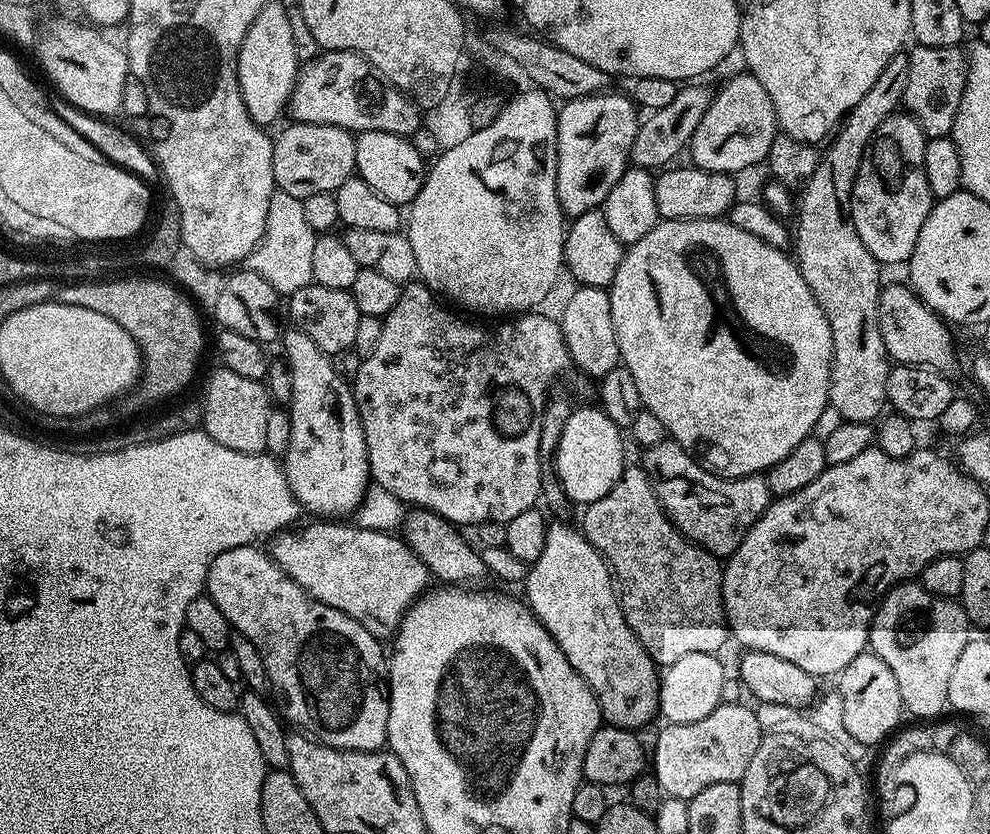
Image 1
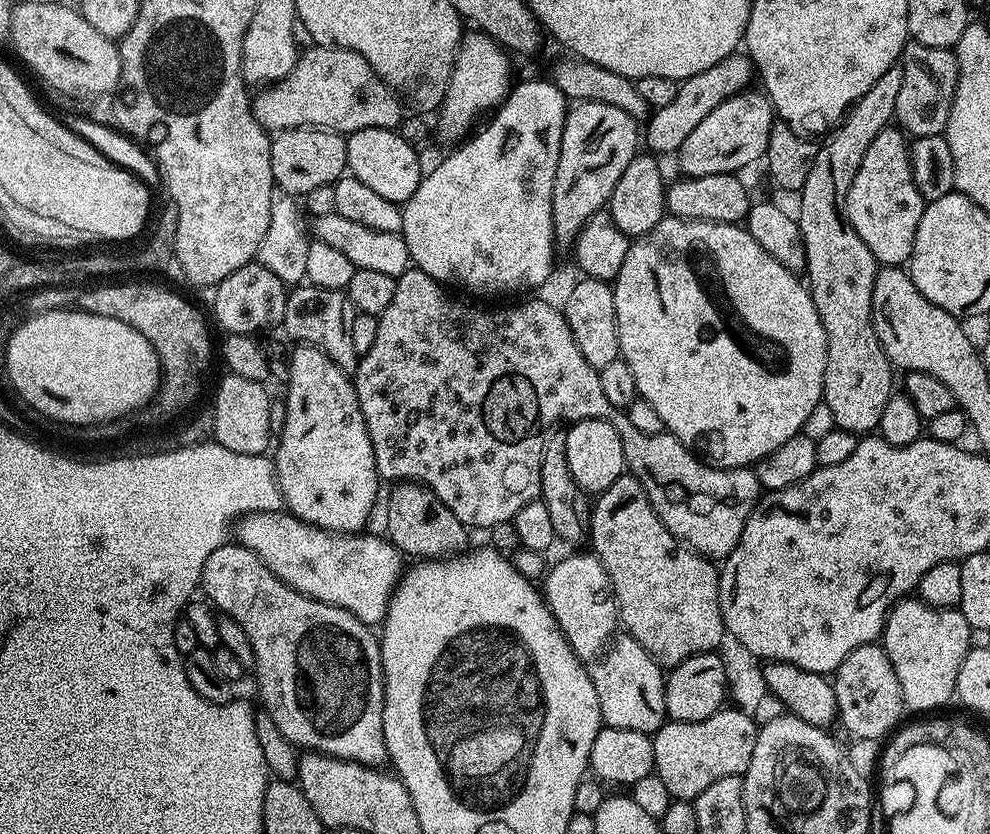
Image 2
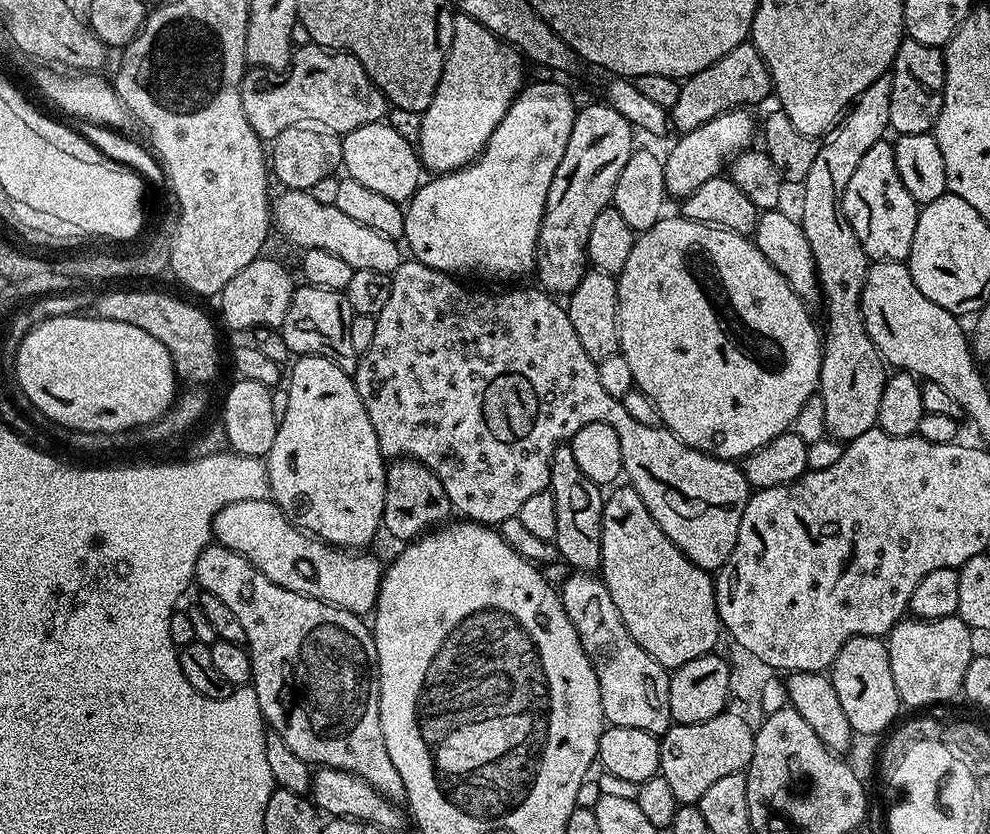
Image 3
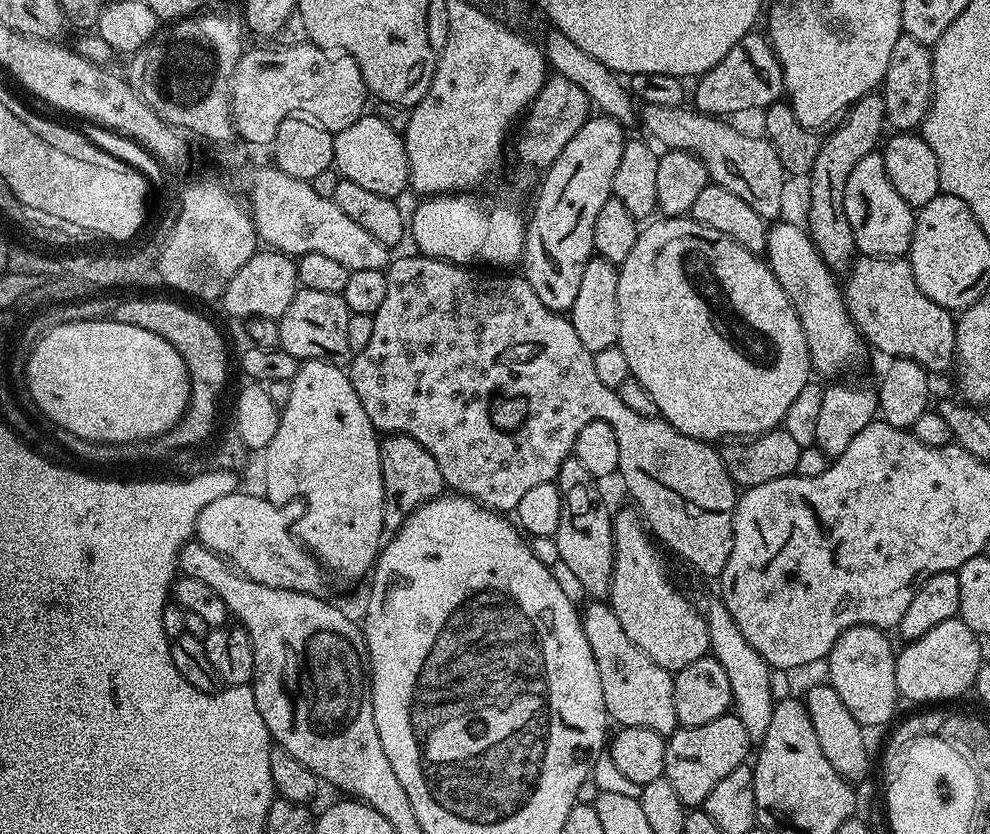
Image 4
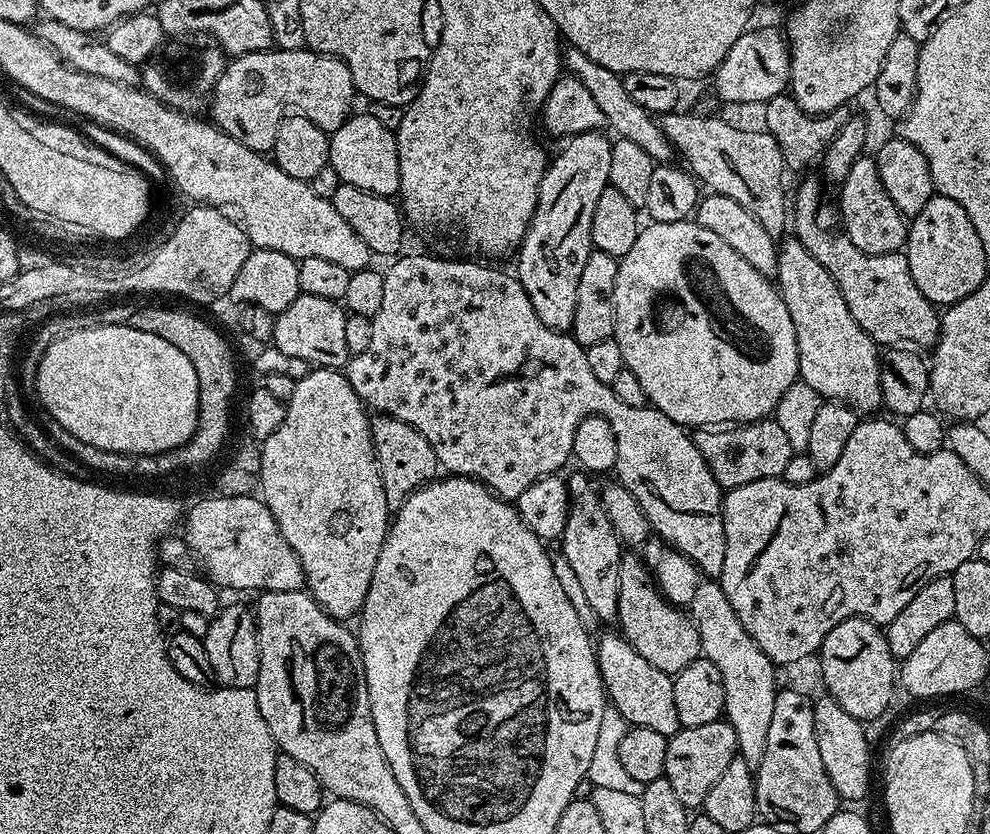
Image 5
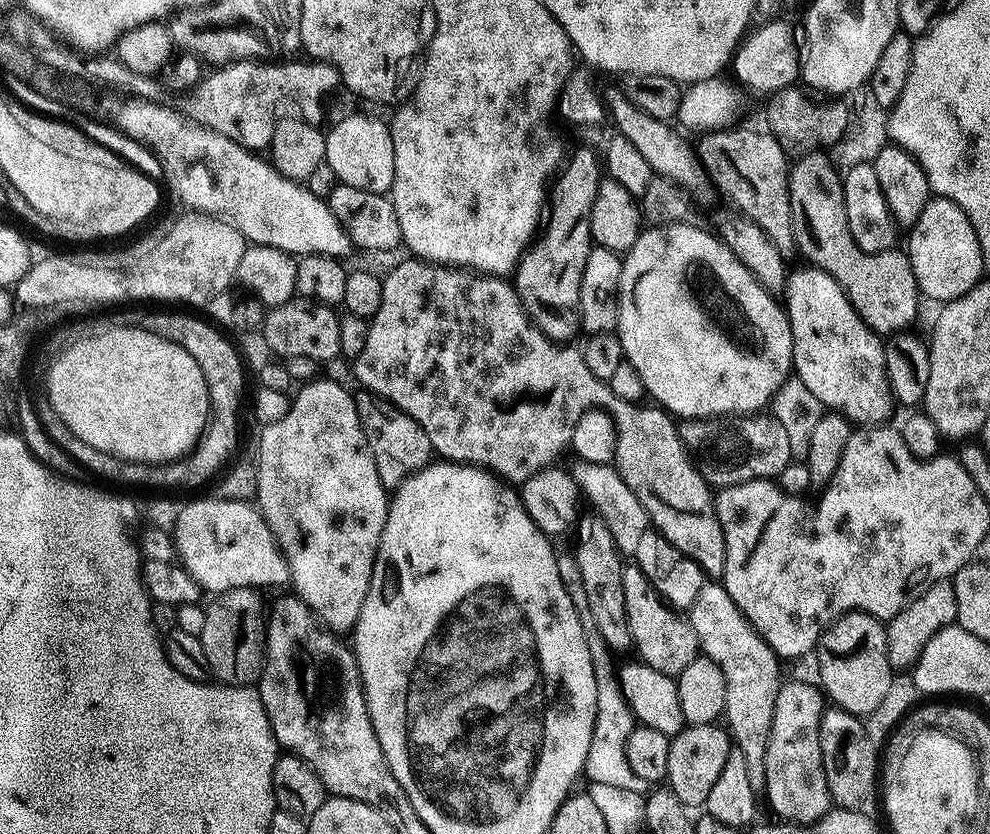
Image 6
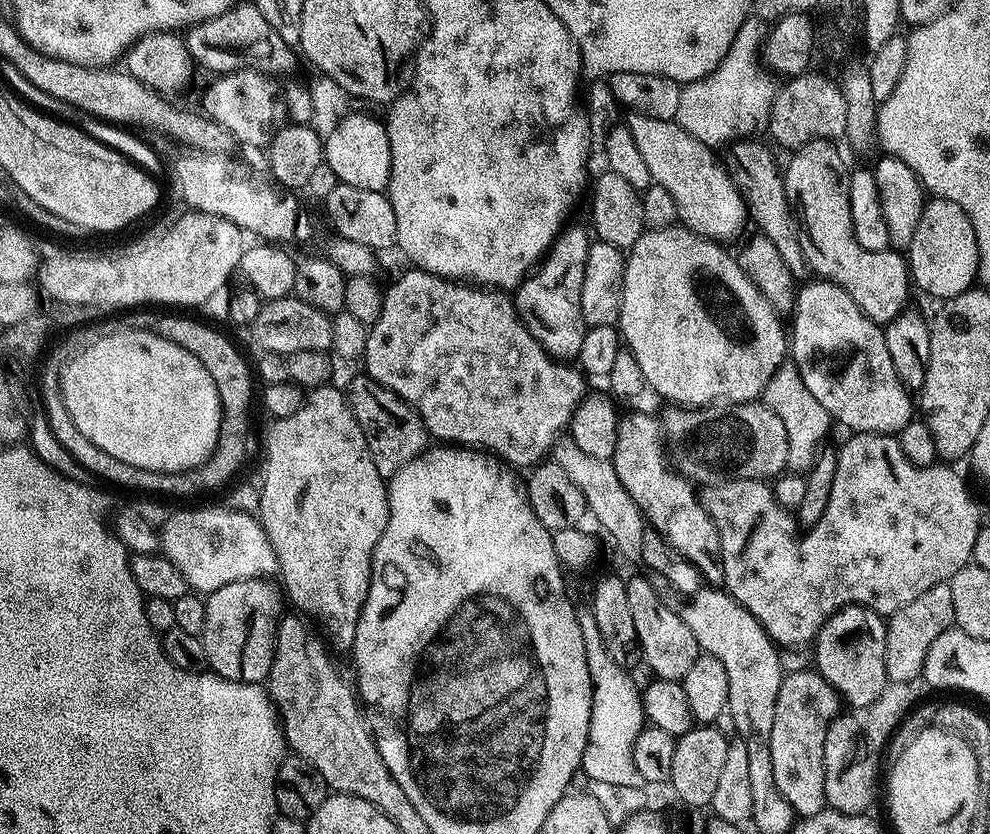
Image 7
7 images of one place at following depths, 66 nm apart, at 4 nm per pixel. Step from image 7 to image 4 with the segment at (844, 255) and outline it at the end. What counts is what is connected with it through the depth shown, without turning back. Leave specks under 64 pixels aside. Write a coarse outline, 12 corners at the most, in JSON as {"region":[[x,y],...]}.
{"region":[[860,256],[842,284],[861,337],[930,374],[953,367],[953,313],[907,259]]}

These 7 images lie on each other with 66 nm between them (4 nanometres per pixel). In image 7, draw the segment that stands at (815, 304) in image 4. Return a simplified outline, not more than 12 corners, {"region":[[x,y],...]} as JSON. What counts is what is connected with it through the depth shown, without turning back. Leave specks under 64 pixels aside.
{"region":[[805,283],[790,360],[829,417],[899,433],[914,400],[881,325]]}

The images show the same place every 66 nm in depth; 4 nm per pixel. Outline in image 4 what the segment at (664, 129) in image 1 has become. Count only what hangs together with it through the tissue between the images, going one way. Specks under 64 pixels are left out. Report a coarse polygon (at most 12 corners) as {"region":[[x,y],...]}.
{"region":[[753,30],[695,81],[696,111],[732,118],[781,99],[767,35]]}

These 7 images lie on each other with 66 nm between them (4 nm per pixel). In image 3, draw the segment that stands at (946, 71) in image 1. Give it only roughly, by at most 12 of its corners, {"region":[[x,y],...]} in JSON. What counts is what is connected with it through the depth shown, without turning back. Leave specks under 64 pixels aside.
{"region":[[900,41],[890,69],[893,133],[936,127],[944,54]]}

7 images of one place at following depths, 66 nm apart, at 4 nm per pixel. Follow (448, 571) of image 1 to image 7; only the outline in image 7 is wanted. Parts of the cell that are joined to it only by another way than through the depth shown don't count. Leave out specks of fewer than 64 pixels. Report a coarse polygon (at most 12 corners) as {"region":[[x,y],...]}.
{"region":[[367,374],[348,405],[381,473],[424,447],[416,409]]}

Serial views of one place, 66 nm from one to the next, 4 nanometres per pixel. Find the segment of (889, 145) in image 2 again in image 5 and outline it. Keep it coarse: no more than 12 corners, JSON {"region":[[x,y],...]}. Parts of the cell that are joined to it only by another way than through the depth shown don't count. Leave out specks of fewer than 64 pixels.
{"region":[[861,154],[839,184],[842,230],[866,254],[907,245],[909,221]]}

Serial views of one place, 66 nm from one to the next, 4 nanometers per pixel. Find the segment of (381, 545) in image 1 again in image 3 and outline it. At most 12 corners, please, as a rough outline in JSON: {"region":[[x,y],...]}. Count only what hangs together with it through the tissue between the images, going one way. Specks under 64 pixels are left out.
{"region":[[271,499],[230,502],[215,543],[270,582],[375,609],[382,563],[299,529]]}

